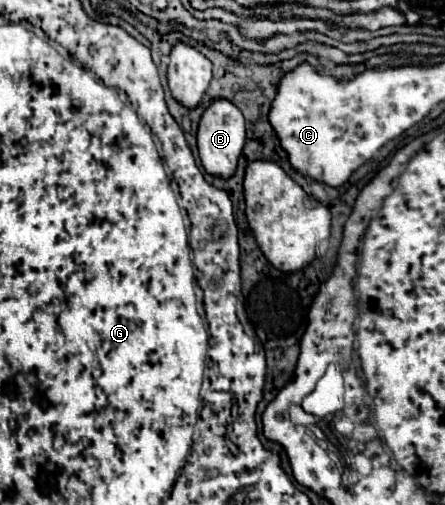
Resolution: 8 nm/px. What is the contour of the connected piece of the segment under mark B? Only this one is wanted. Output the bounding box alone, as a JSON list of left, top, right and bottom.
[196,99,246,177]

